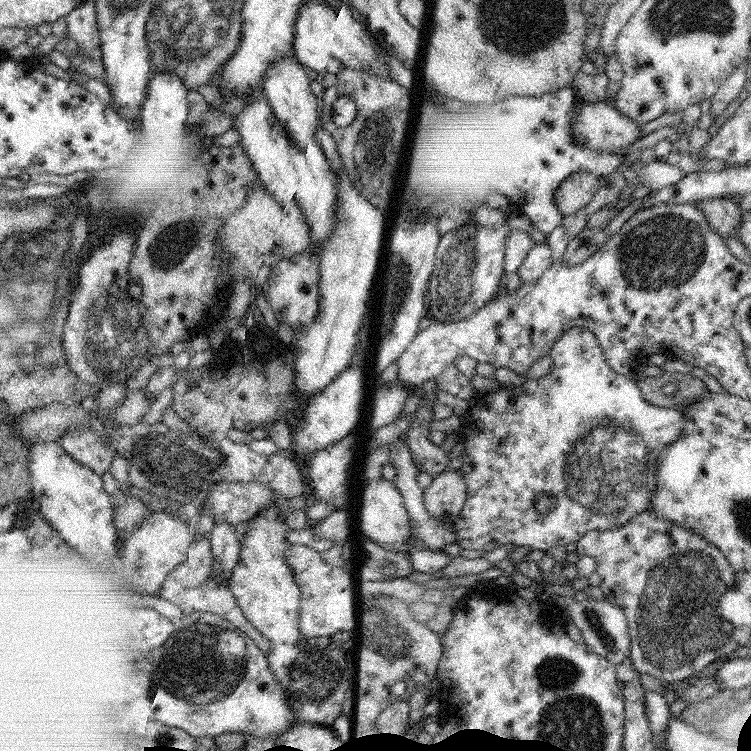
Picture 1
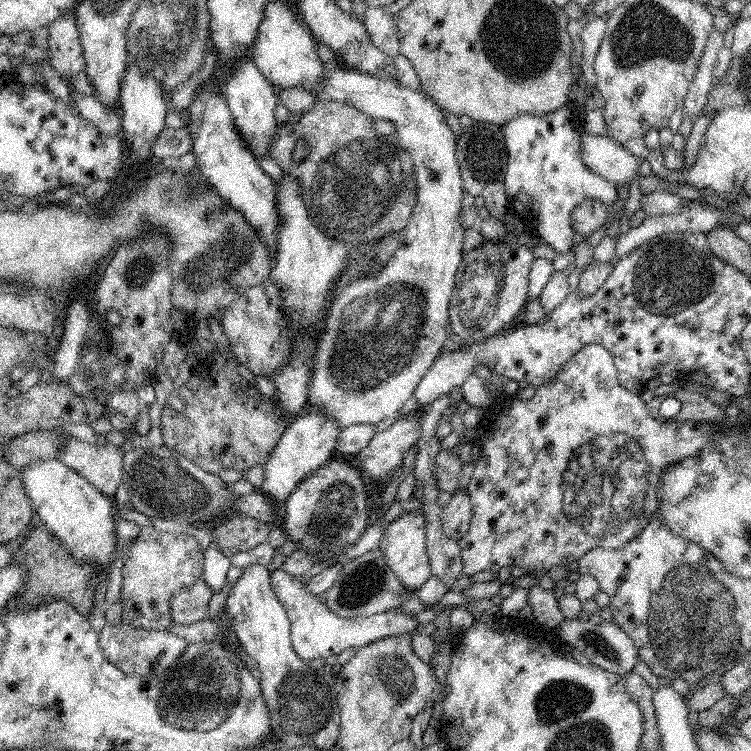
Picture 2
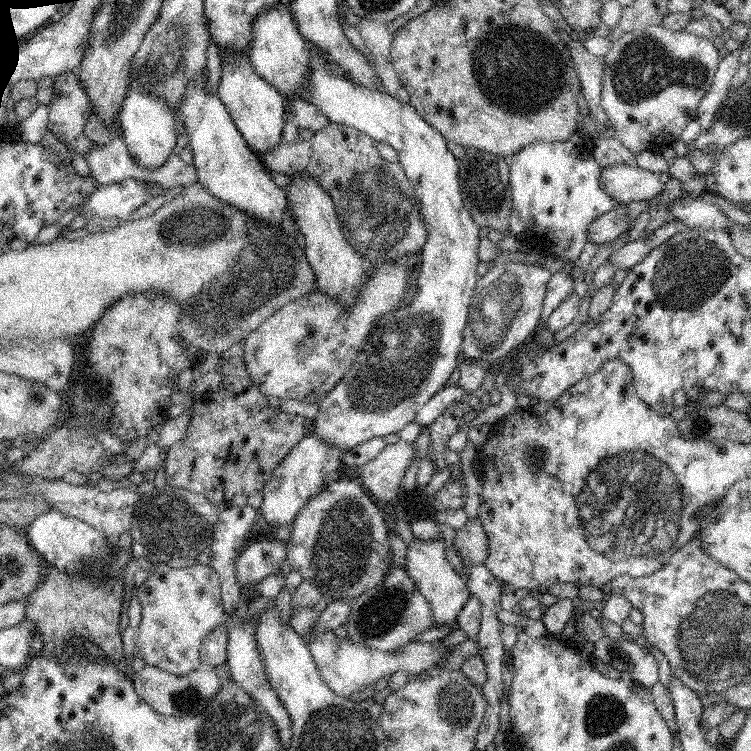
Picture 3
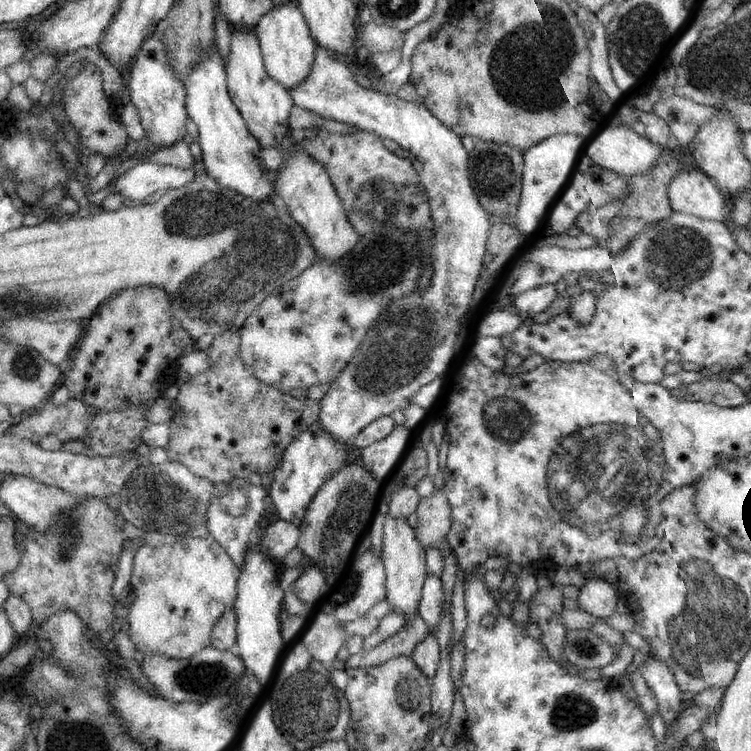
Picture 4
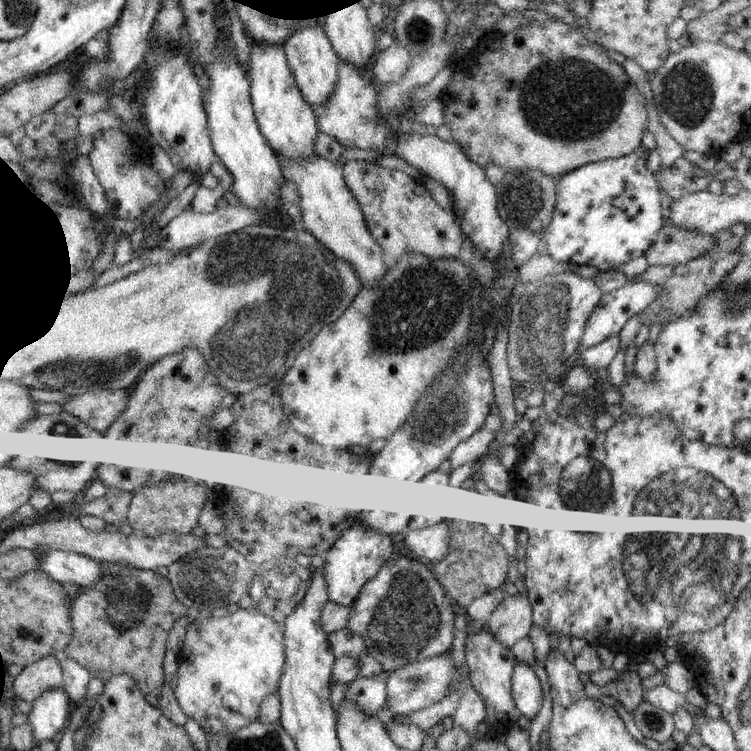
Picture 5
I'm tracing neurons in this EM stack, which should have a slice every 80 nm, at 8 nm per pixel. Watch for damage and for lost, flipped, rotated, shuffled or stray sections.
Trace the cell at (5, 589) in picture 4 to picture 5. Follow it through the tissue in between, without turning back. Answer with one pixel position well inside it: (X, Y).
(48, 674)

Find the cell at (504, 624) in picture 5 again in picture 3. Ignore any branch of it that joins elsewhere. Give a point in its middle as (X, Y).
(472, 547)

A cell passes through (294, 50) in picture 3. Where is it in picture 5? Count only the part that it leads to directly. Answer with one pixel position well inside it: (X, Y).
(311, 53)

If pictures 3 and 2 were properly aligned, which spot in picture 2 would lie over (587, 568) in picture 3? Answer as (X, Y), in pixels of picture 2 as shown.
(558, 546)

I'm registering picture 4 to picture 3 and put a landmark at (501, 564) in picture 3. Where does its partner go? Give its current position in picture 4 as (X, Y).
(464, 533)

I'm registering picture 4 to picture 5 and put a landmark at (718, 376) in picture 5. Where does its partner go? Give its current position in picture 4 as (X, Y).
(656, 326)

